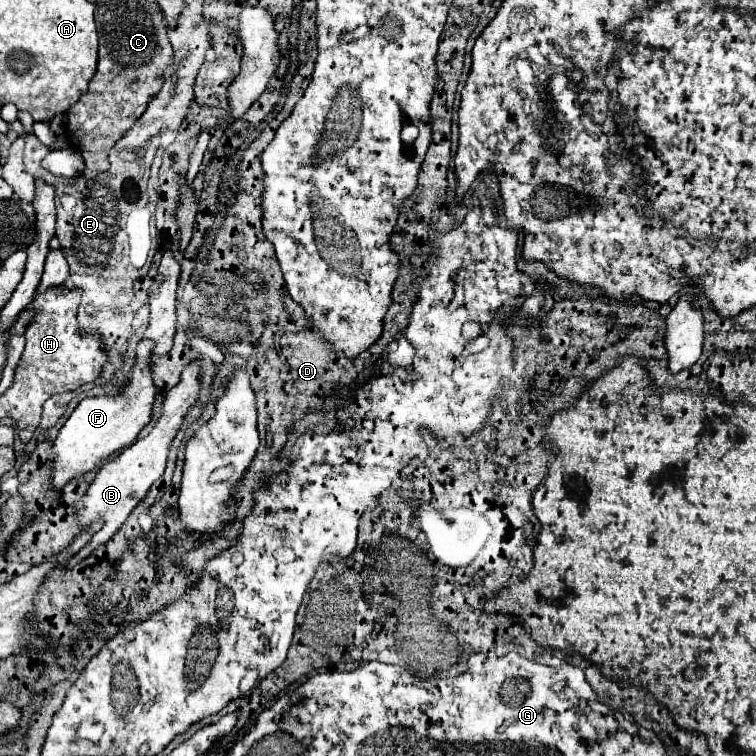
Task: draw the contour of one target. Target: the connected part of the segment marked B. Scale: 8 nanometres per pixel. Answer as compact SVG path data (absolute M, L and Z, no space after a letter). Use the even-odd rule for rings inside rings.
M192 361L182 371L180 383L166 393L164 413L162 413L158 425L152 429L152 433L148 437L144 437L144 439L138 439L134 445L124 449L120 457L116 457L112 463L106 463L102 467L102 471L98 473L98 477L90 485L86 497L82 499L82 505L78 505L78 519L82 521L84 529L86 529L86 525L90 525L90 521L96 521L96 519L102 519L104 527L98 533L94 533L92 543L86 545L86 549L82 549L82 553L78 553L78 557L68 561L68 567L78 565L94 549L104 545L126 523L126 519L132 513L132 509L146 497L150 485L164 475L170 445L172 445L172 441L174 441L174 437L176 437L176 433L178 433L188 409L198 401L198 391L200 391L200 363Z

